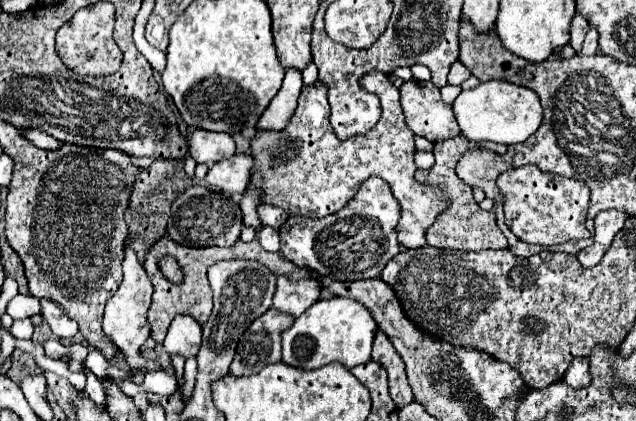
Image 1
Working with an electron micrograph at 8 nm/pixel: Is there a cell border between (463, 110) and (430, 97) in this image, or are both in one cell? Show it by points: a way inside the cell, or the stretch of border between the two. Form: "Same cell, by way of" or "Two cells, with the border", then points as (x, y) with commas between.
Two cells, with the border (452, 107), (457, 123), (460, 125), (461, 135)

